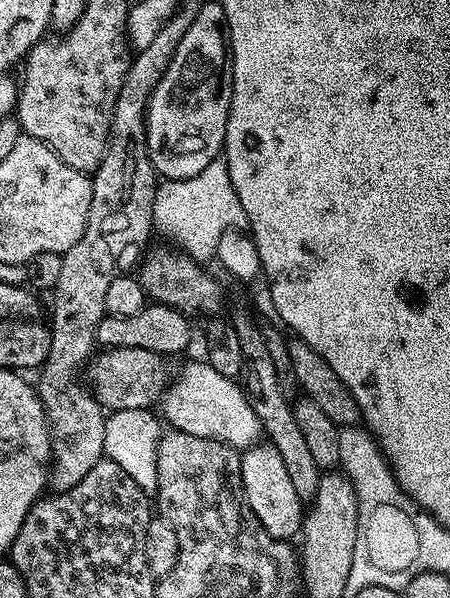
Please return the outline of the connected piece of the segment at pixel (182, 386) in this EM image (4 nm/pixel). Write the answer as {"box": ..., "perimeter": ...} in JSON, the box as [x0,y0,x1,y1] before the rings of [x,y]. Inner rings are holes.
{"box":[163,361,263,448],"perimeter":[[[200,361],[187,363],[178,374],[176,371],[163,399],[164,421],[169,421],[172,429],[182,430],[191,436],[226,442],[234,448],[258,445],[263,438],[263,429],[244,389],[234,379],[215,372],[208,361]]]}

